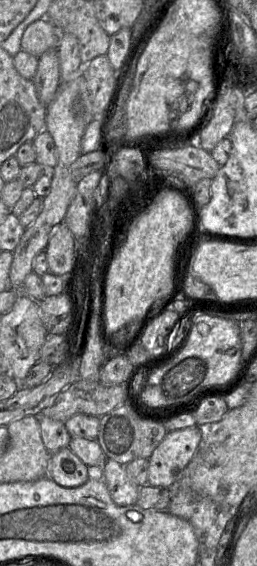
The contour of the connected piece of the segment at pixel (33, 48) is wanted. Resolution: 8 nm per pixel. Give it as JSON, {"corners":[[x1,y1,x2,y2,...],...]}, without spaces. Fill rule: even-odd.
{"corners":[[47,18,31,23,21,39,21,50,40,57,50,49,57,49,60,45,60,32]]}

